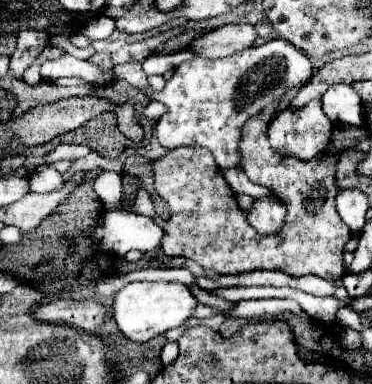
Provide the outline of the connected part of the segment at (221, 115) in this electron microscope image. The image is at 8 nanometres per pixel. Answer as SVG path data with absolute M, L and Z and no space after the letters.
M271 40L217 60L187 60L175 68L173 78L167 80L163 90L149 92L151 100L163 102L169 108L161 122L157 122L157 138L169 150L179 146L209 148L221 170L239 166L241 126L267 104L281 100L289 88L309 78L311 62L285 40Z

